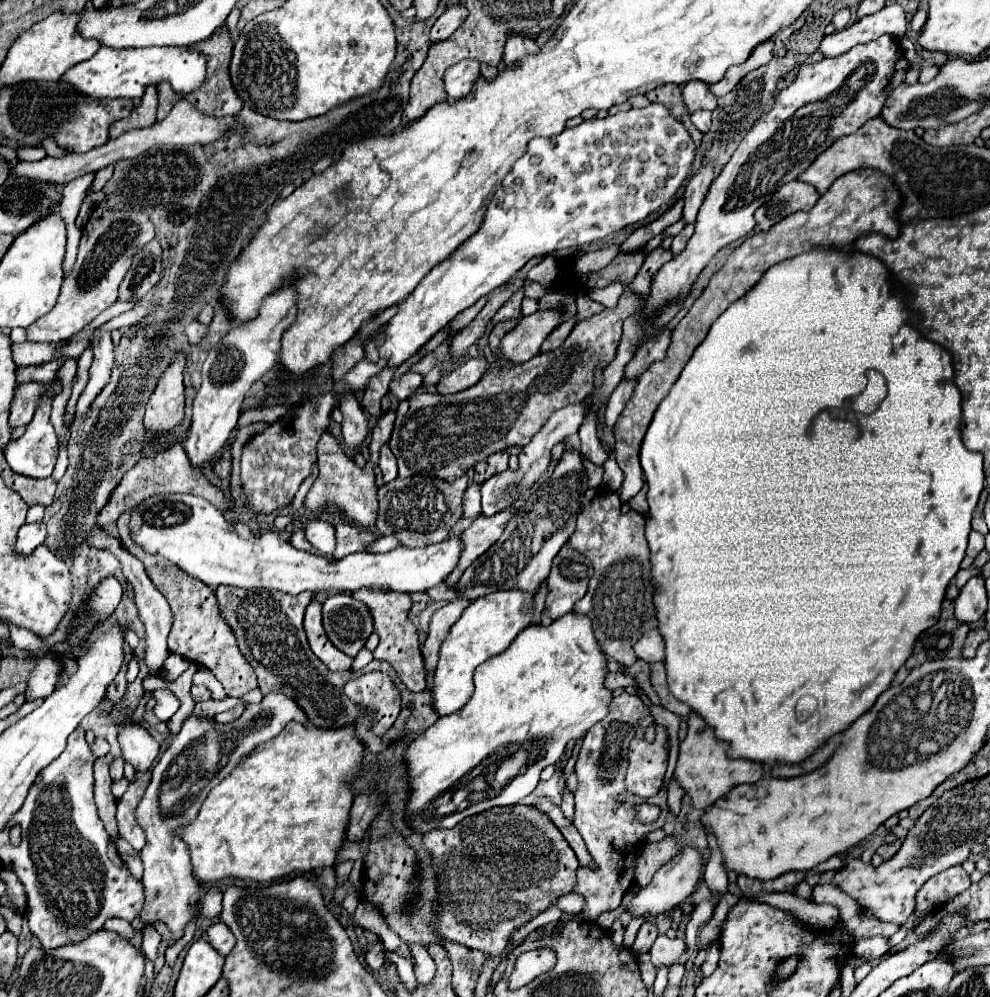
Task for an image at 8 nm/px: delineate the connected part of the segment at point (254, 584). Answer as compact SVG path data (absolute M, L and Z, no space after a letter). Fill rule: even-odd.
M166 494L146 498L132 510L130 538L148 554L158 554L200 582L238 588L266 588L288 594L308 592L354 592L360 586L394 592L426 592L440 584L460 558L460 536L424 548L400 546L386 554L350 554L344 560L314 556L296 550L274 532L252 534L246 524L228 524L222 512L208 500L192 494Z

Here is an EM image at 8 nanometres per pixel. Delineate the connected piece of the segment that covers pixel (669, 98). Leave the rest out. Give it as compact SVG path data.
M670 84L670 86L660 86L660 88L652 90L652 92L648 92L646 98L648 98L650 102L658 102L658 104L668 106L670 112L686 126L686 130L690 132L690 136L692 136L692 140L696 142L696 146L702 142L702 132L696 130L696 126L692 126L690 114L688 114L688 110L686 110L684 102L682 102L682 90L680 90L680 86L674 86L674 84Z

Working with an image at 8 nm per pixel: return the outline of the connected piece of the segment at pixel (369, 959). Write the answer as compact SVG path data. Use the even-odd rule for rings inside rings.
M378 942L378 944L374 946L374 948L370 948L364 960L366 960L366 964L368 964L368 968L370 968L370 970L380 970L380 968L382 968L382 964L384 964L384 954L382 954L382 944Z

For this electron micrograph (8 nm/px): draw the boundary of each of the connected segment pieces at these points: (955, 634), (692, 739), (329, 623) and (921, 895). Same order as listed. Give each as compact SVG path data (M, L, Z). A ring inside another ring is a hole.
M944 600L940 620L932 628L928 628L926 632L920 634L906 666L914 668L914 666L920 666L930 660L956 658L960 654L960 648L962 648L968 632L970 632L970 626L956 620L956 616L954 616L954 602Z
M696 714L688 720L688 736L684 742L680 742L680 754L674 770L676 782L684 788L684 792L690 796L690 802L694 808L702 810L708 808L716 798L728 794L738 784L754 784L762 778L762 764L750 762L750 760L730 760L726 756L726 742L718 742L712 728L704 724L704 720Z
M334 594L334 596L328 596L324 602L324 630L330 638L330 642L338 650L342 650L344 654L354 658L360 652L360 648L364 646L364 642L368 640L368 636L372 634L374 622L372 622L368 608L362 602L356 602L348 594Z
M960 864L932 876L916 896L916 916L924 920L928 914L938 912L950 898L966 890L970 884L970 876Z

